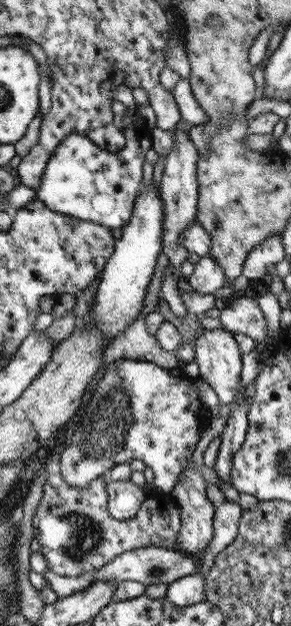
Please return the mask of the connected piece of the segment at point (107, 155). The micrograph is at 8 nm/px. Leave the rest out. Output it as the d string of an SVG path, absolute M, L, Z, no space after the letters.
M114 100L114 124L122 130L126 138L126 145L119 151L110 151L95 144L85 135L71 133L65 136L65 140L59 142L51 159L47 162L46 171L39 186L37 186L36 199L54 210L55 213L67 214L69 217L77 217L82 221L98 222L98 225L111 227L124 227L129 224L129 217L134 215L135 198L141 191L139 185L143 181L143 163L145 163L145 151L152 147L151 133L147 127L147 121L139 115L139 111L133 111L133 107L127 107L118 100Z

